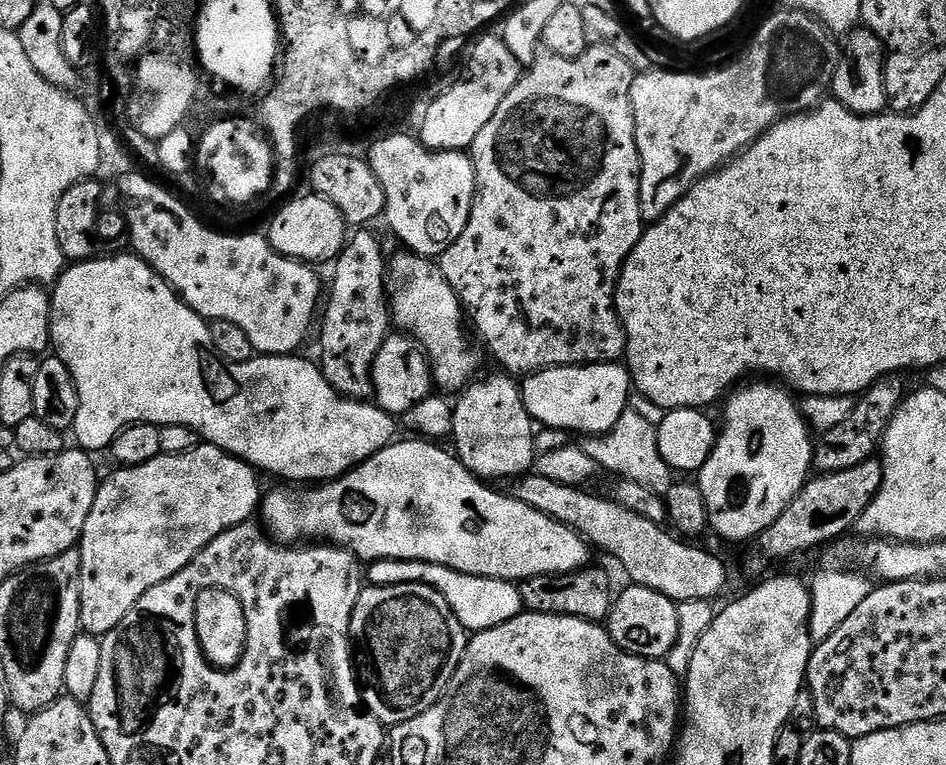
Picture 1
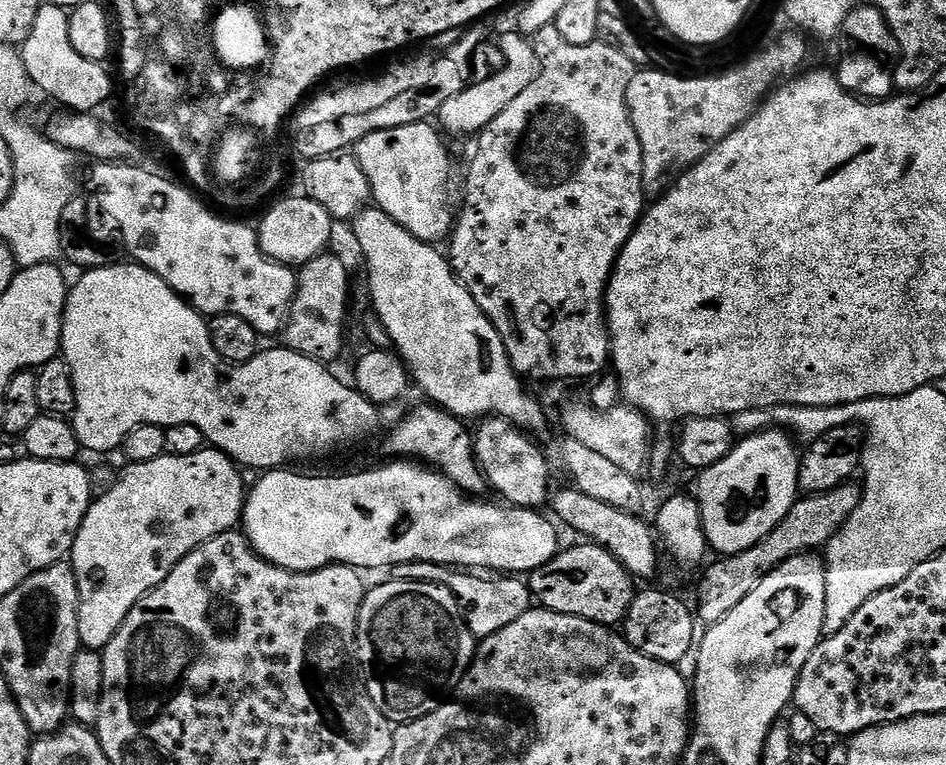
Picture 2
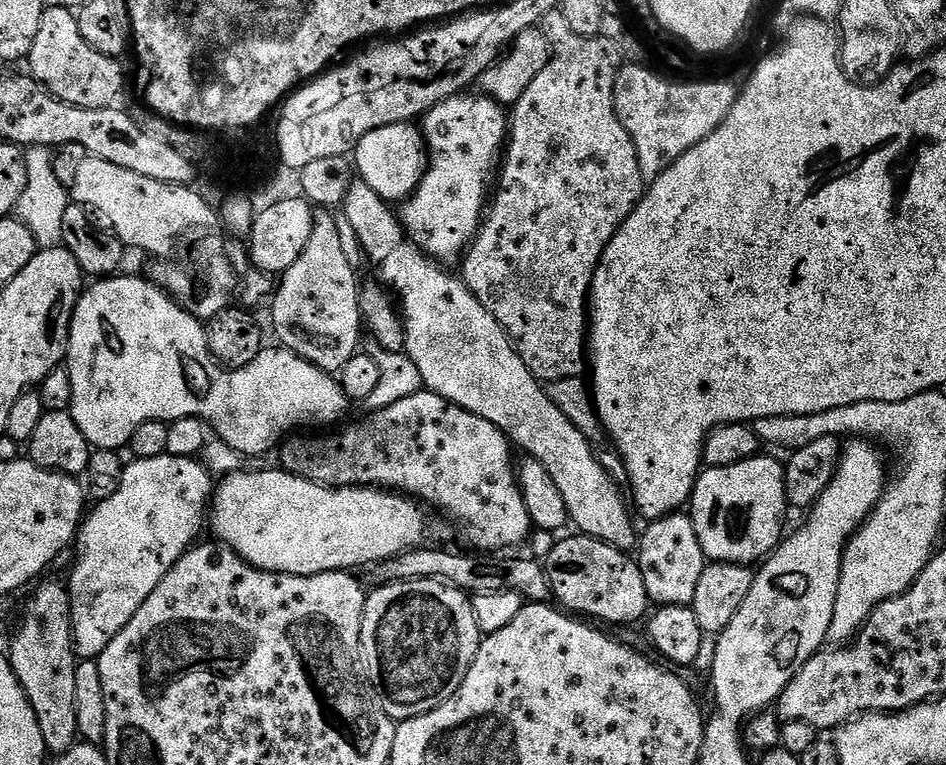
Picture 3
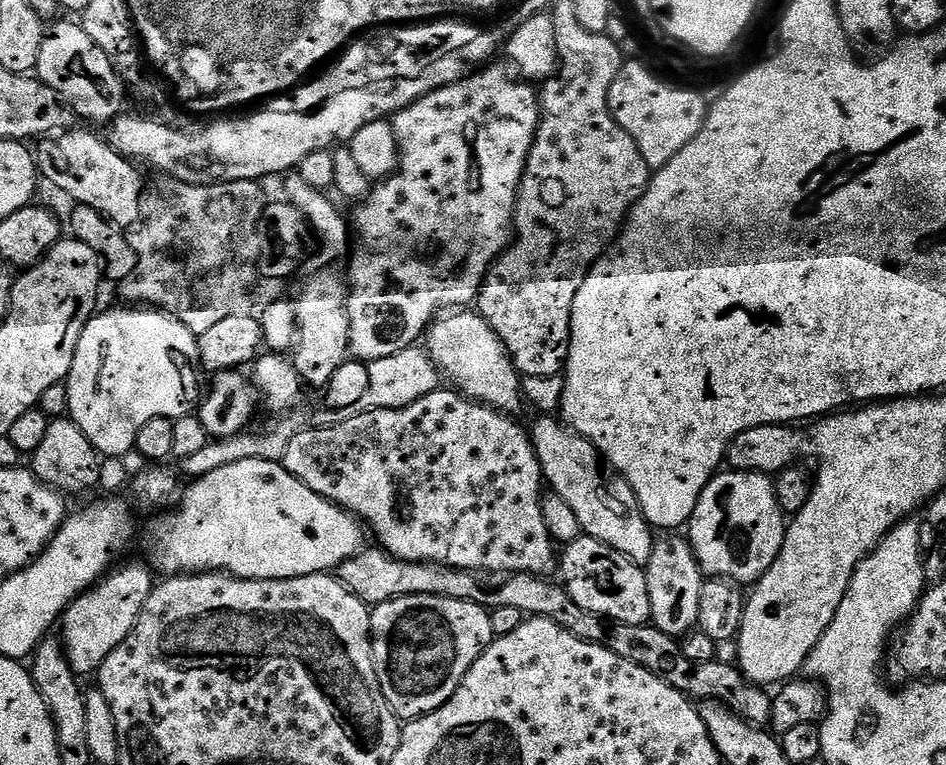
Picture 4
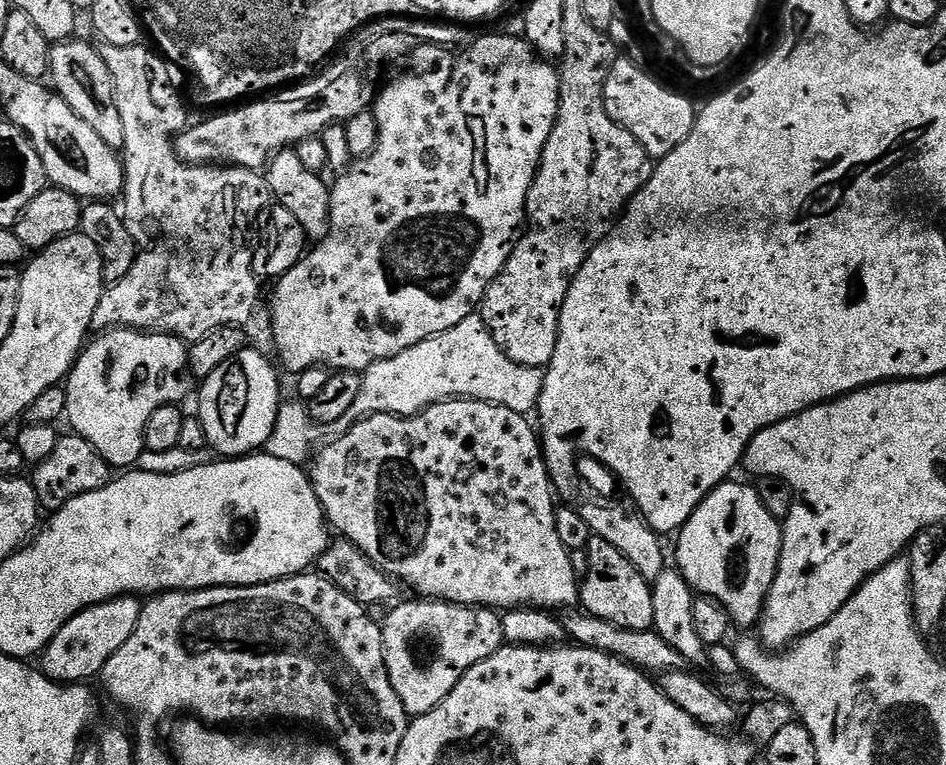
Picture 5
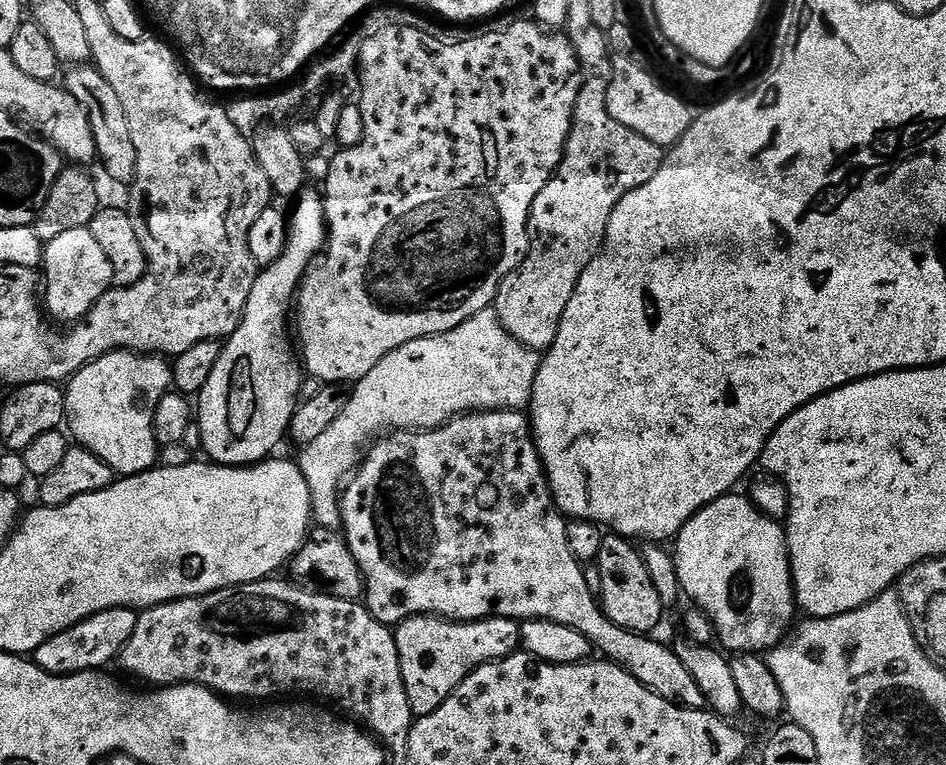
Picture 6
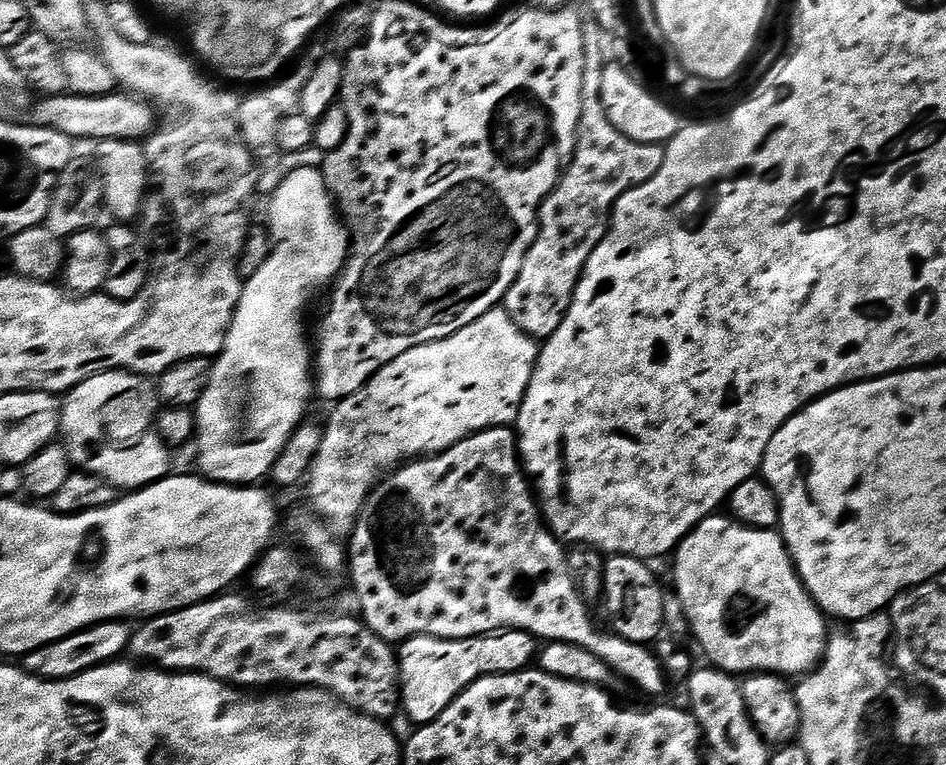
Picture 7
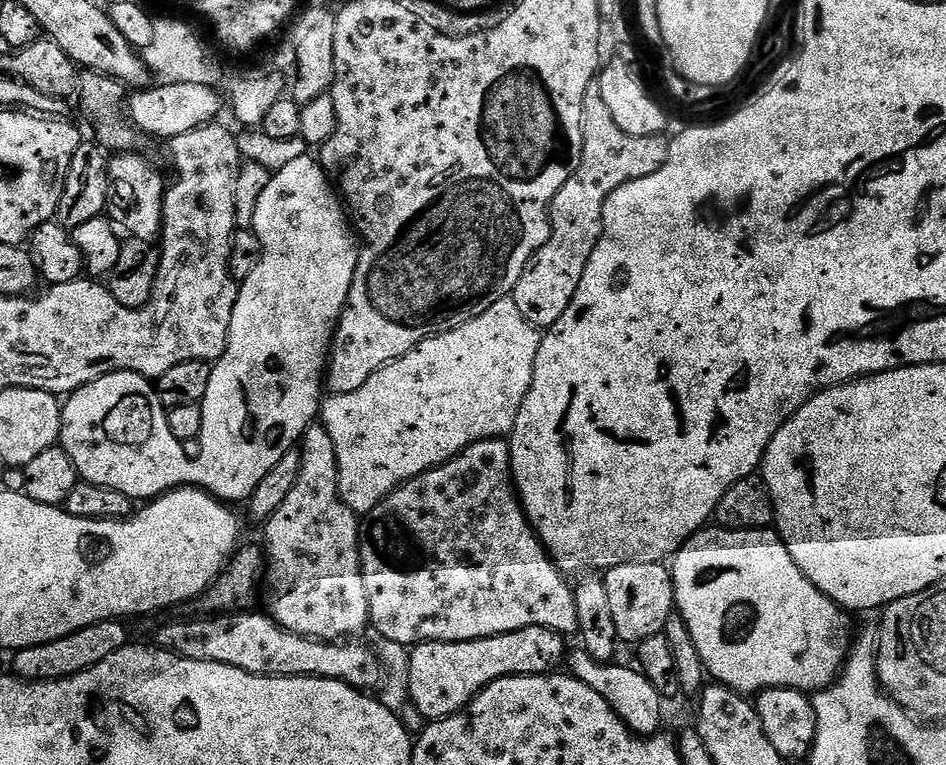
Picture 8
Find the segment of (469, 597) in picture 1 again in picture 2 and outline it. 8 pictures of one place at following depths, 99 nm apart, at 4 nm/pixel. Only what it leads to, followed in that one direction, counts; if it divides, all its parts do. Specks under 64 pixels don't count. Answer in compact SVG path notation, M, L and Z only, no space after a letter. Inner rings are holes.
M398 564L394 569L395 579L425 580L428 584L443 584L454 594L460 604L460 611L473 636L483 638L498 634L498 630L506 630L510 622L518 622L522 614L534 607L534 597L523 579L513 578L504 574L493 578L488 574L473 574L468 570L453 571L451 567L442 564ZM489 576L489 577L488 577ZM496 579L496 580L491 580Z

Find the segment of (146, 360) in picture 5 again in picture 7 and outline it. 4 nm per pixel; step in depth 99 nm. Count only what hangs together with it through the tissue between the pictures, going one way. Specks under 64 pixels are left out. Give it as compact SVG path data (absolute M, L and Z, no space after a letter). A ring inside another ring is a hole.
M113 370L84 380L63 397L60 436L77 469L108 480L118 490L145 488L169 475L172 456L158 427L158 393L147 376Z

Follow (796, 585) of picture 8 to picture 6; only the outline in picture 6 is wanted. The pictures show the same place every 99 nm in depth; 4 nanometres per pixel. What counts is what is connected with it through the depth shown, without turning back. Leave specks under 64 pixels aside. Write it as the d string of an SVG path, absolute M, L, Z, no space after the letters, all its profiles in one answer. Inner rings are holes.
M729 494L705 508L675 537L674 555L683 595L712 619L719 647L729 653L764 654L789 635L792 615L798 605L792 590L792 563L788 557L788 537L781 521L771 520L753 506L747 495Z

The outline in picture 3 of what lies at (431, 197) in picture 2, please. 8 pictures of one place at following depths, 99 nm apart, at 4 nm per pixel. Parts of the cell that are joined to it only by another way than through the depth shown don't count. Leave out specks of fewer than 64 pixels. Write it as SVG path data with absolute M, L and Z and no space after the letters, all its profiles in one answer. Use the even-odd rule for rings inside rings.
M409 122L370 130L370 134L366 134L366 138L362 138L362 142L358 142L354 153L354 168L359 179L364 180L366 186L370 186L370 190L374 190L374 194L378 194L382 199L389 202L407 200L422 182L426 171L426 145L421 129L415 123Z

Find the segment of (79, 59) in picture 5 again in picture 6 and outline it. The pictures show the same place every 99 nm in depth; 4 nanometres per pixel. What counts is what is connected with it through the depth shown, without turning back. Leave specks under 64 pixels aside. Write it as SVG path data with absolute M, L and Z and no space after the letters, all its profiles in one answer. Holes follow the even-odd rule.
M92 62L71 65L63 73L62 86L78 102L84 106L90 130L94 134L96 143L96 155L99 163L104 163L108 176L112 180L131 181L132 175L136 172L136 155L134 154L134 138L130 134L130 122L126 122L126 110L110 82L100 73L99 69Z

